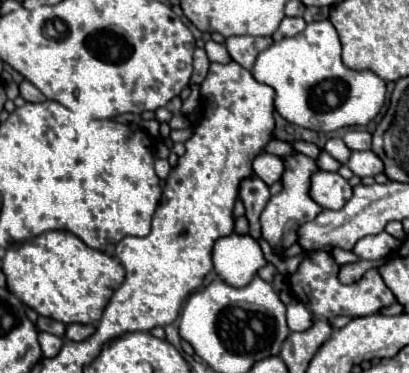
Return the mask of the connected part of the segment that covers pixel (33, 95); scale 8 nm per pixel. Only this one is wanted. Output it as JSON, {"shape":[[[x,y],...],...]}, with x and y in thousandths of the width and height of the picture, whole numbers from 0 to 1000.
{"shape":[[[54,217],[54,223],[49,223],[49,255],[54,255],[68,276],[103,276],[103,271],[112,271],[112,260],[108,260],[73,217]]]}

